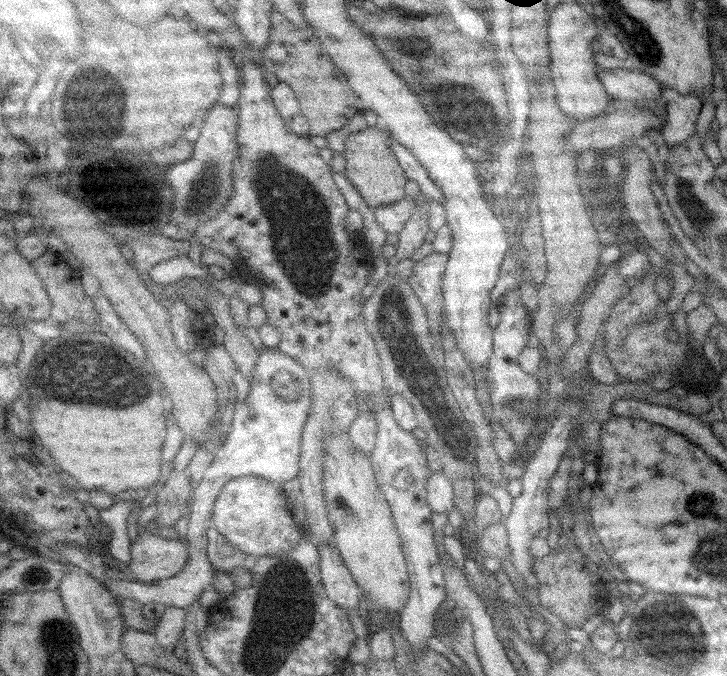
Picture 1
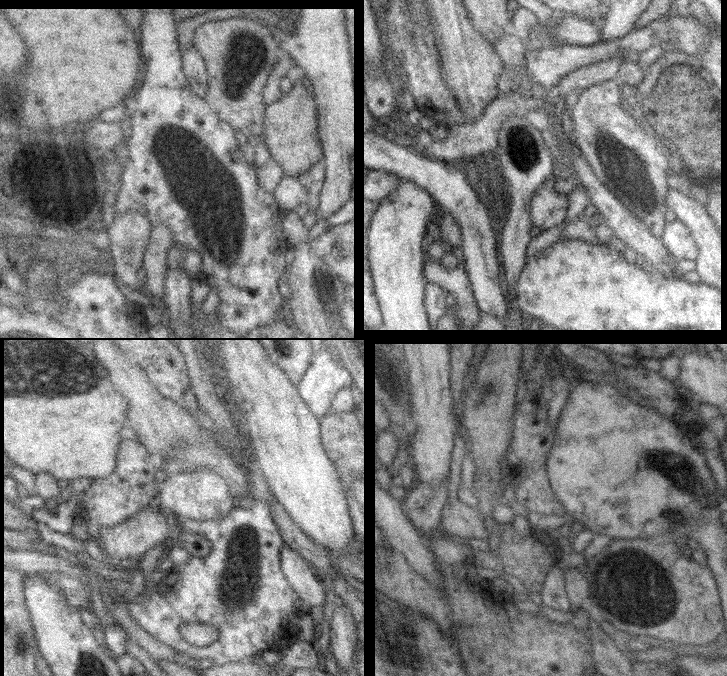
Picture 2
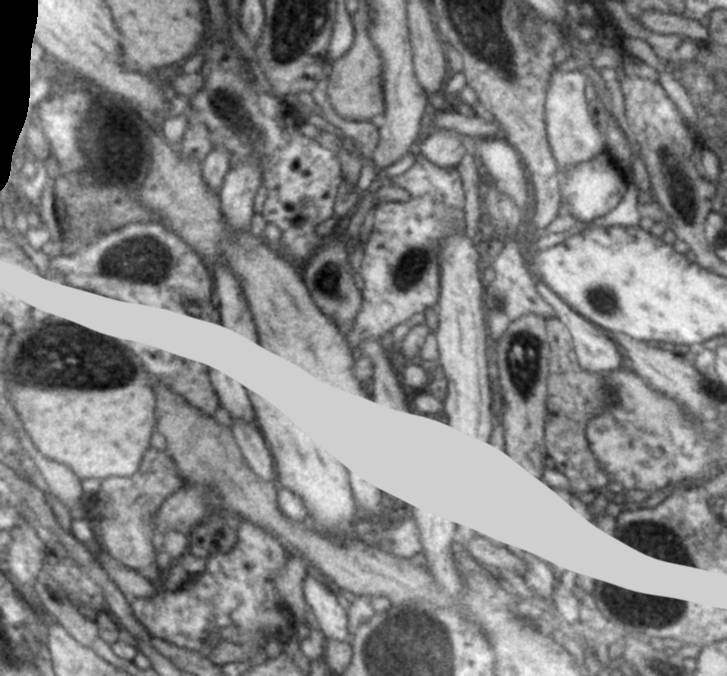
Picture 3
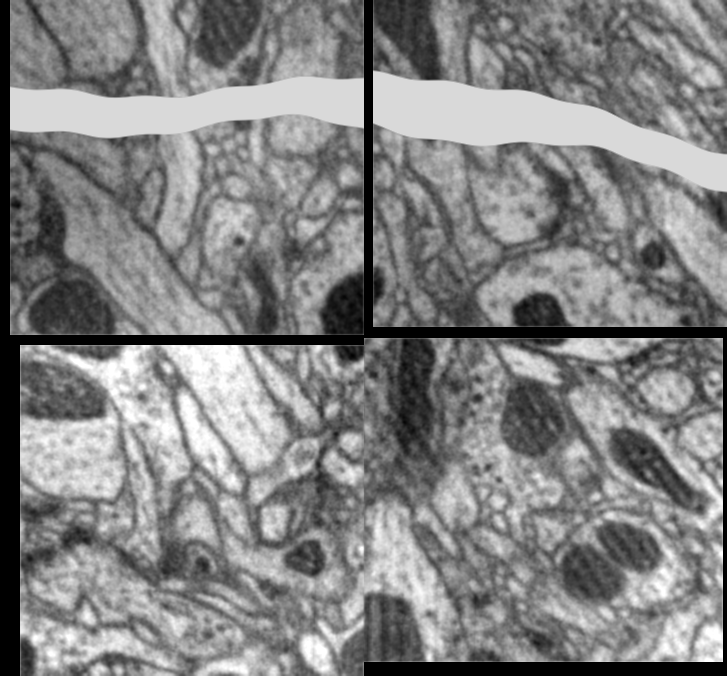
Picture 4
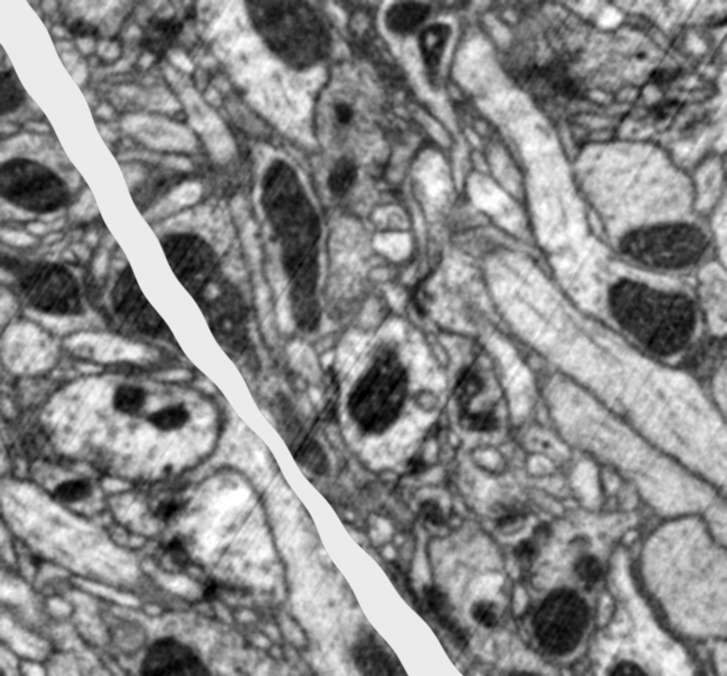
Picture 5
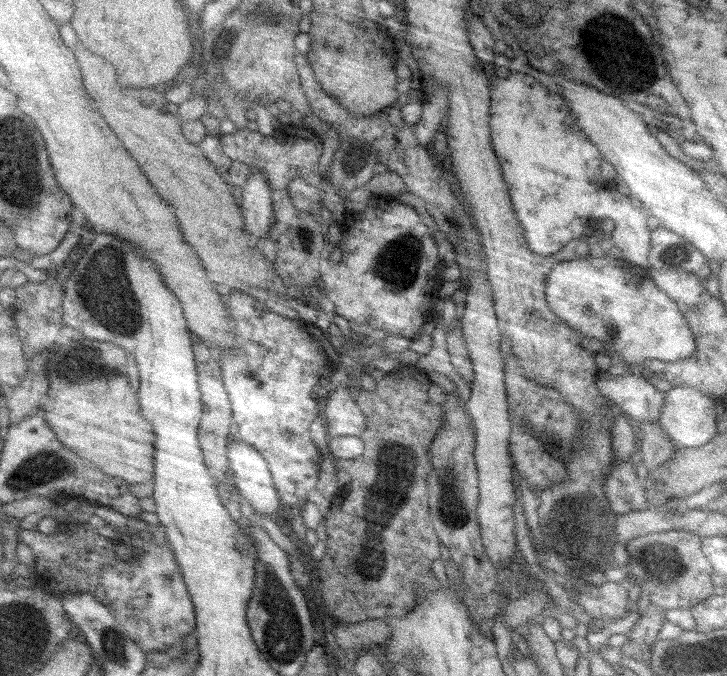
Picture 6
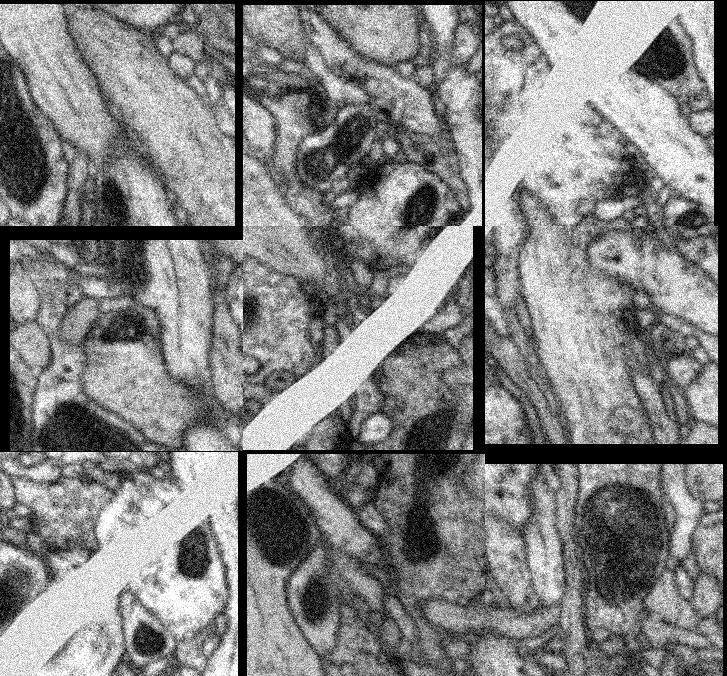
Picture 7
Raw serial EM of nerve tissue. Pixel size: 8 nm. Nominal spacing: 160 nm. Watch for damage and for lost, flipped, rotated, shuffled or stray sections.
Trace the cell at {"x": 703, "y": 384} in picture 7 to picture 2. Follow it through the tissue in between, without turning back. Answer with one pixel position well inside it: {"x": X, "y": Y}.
{"x": 718, "y": 383}

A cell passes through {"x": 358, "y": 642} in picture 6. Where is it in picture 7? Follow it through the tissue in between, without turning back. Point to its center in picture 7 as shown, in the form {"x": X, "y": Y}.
{"x": 444, "y": 616}

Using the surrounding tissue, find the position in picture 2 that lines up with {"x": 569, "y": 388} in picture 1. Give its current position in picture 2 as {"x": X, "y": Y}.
{"x": 516, "y": 348}

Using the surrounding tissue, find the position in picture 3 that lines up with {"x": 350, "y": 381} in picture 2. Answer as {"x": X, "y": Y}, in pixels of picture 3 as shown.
{"x": 393, "y": 329}

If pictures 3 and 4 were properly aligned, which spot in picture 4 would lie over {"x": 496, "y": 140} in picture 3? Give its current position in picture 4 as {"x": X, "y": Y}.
{"x": 420, "y": 182}

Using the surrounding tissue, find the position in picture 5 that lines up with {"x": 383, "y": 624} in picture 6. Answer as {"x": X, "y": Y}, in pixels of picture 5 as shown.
{"x": 315, "y": 51}

